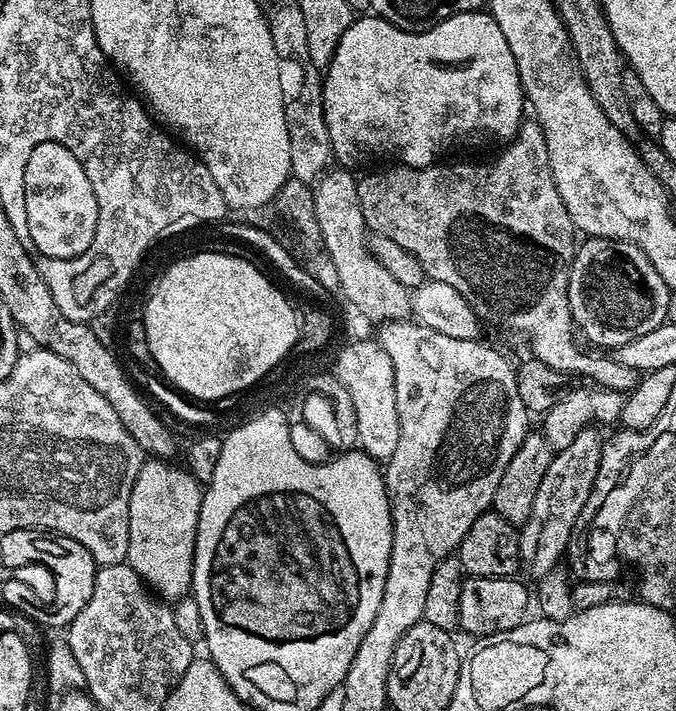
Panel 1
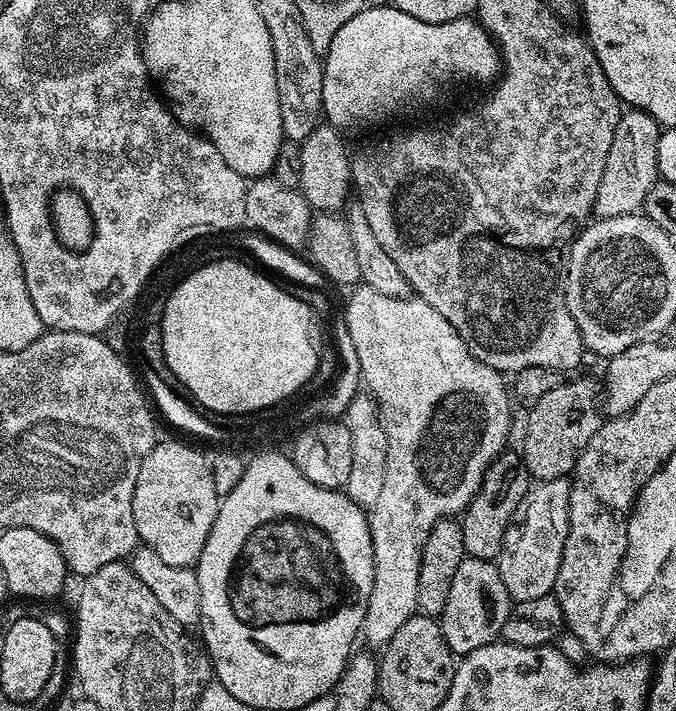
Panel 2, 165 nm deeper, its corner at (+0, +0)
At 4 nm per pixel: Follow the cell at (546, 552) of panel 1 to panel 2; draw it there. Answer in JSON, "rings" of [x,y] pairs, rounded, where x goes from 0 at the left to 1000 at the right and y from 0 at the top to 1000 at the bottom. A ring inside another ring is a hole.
{"rings":[[[840,669],[788,679],[751,736],[737,797],[759,845],[802,841],[821,828],[843,740],[845,688],[846,677]]]}

